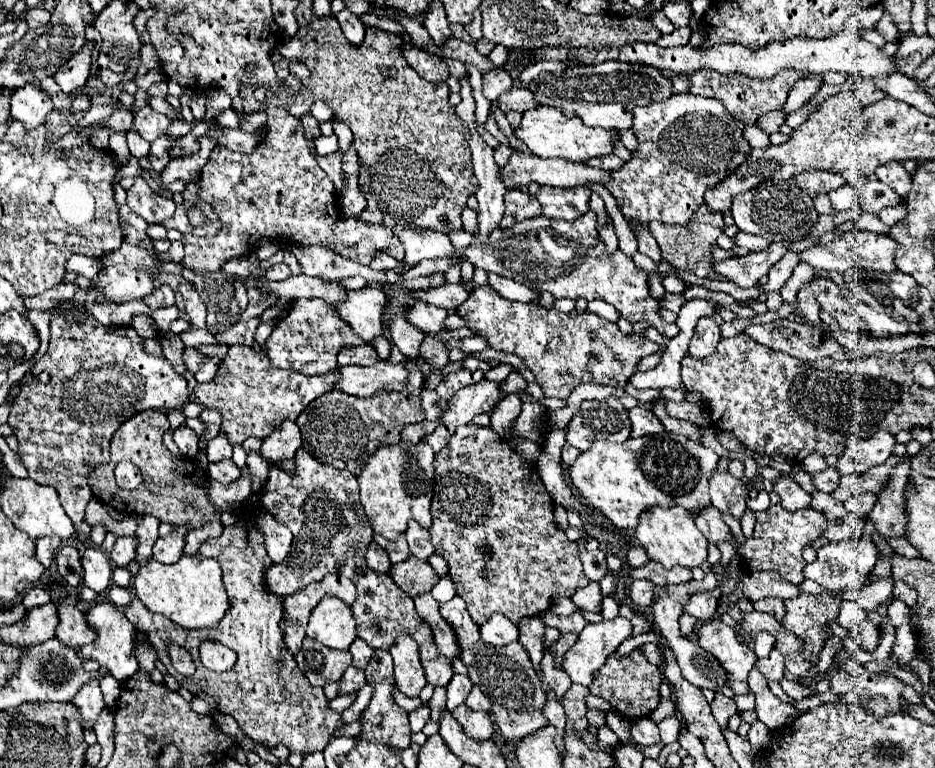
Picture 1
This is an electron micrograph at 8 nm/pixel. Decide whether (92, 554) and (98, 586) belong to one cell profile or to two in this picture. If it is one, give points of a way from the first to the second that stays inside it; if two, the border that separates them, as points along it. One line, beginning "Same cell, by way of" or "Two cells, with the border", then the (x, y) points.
Same cell, by way of (104, 570)

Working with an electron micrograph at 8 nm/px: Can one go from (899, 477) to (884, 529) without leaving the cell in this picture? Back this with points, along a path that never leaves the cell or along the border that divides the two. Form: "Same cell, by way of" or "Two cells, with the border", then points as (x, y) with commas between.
Same cell, by way of (889, 503)

